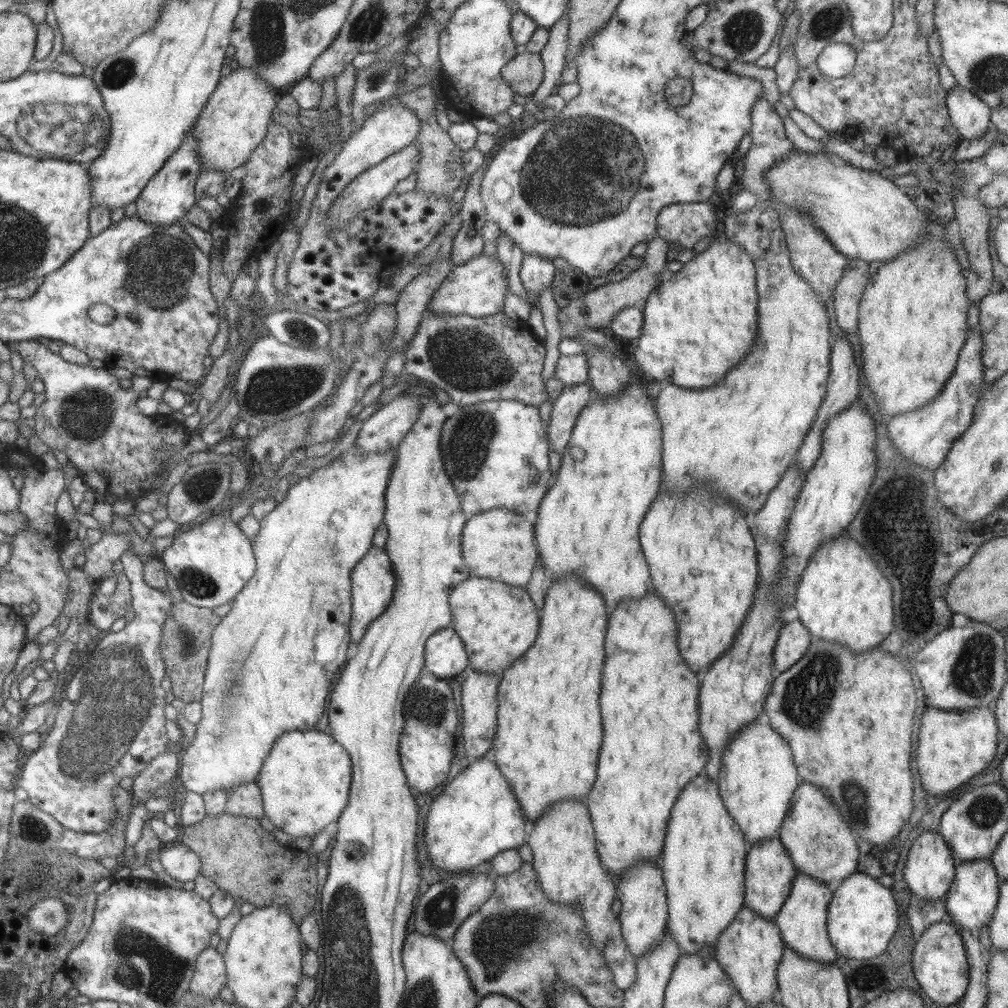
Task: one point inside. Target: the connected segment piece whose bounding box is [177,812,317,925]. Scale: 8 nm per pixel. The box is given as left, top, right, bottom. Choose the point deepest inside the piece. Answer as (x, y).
(235, 853)

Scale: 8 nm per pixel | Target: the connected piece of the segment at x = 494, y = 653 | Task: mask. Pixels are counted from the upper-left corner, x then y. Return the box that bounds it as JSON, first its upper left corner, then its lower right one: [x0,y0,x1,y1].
[449,576,537,677]

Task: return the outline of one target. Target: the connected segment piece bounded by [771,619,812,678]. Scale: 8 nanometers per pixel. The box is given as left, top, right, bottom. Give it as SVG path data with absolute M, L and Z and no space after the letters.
M799 620L783 624L772 652L772 676L788 670L799 658L803 657L804 650L812 638Z

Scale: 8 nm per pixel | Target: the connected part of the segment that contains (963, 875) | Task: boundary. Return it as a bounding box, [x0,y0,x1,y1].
[945,858,999,932]

